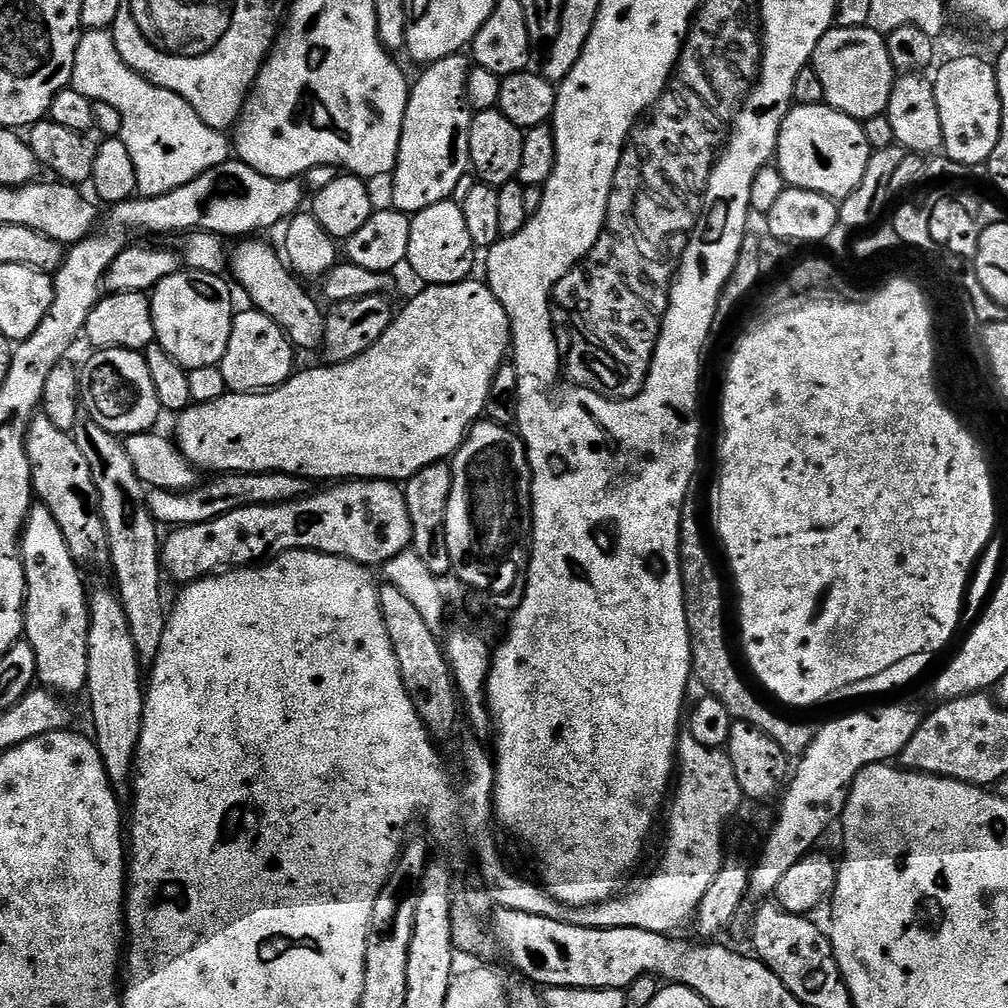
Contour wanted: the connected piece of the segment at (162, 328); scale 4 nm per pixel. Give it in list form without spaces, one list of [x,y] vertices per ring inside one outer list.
[[[181,270],[170,278],[162,278],[162,282],[158,282],[158,286],[150,293],[156,331],[155,343],[161,344],[166,354],[170,354],[170,358],[177,360],[183,368],[191,370],[202,366],[217,366],[226,354],[226,346],[232,333],[234,307],[232,308],[232,292],[224,279],[223,275]]]

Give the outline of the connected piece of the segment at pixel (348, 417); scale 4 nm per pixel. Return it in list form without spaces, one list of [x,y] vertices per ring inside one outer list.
[[[469,278],[457,284],[429,284],[421,287],[421,292],[392,317],[390,326],[370,350],[358,354],[350,362],[341,364],[325,363],[324,368],[308,368],[305,372],[293,371],[292,377],[277,388],[263,392],[228,392],[222,398],[205,404],[192,404],[186,411],[179,413],[180,429],[174,435],[175,443],[180,446],[180,453],[187,458],[197,470],[204,468],[208,474],[235,474],[237,472],[285,472],[303,476],[309,482],[343,482],[346,480],[390,480],[406,482],[418,470],[431,464],[447,461],[460,449],[468,431],[485,415],[484,407],[490,394],[496,372],[506,362],[512,342],[512,327],[506,310],[498,298],[488,289],[483,279]]]

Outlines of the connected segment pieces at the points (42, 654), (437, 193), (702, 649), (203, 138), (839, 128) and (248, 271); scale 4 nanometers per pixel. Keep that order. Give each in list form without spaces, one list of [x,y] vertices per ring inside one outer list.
[[[39,502],[33,503],[30,511],[28,511],[28,520],[24,524],[24,530],[20,537],[20,560],[24,563],[24,636],[28,644],[34,646],[34,658],[36,659],[36,678],[37,681],[47,691],[53,694],[59,694],[61,697],[69,698],[75,692],[83,693],[88,683],[88,598],[89,593],[84,592],[84,580],[80,577],[82,572],[81,565],[74,562],[74,558],[70,554],[70,550],[66,546],[66,538],[62,534],[62,526],[58,526],[58,522],[54,522],[54,514],[50,514],[50,510],[45,504]]]
[[[467,55],[447,56],[427,65],[424,72],[411,85],[408,105],[402,122],[402,138],[398,146],[396,171],[390,177],[392,183],[391,207],[397,212],[415,214],[443,200],[453,199],[456,187],[470,172],[470,126],[474,115],[468,106],[468,74],[470,60]]]
[[[695,499],[684,501],[680,509],[680,573],[684,587],[684,605],[686,622],[692,643],[692,671],[695,679],[707,695],[718,698],[726,710],[730,710],[733,721],[741,720],[769,736],[789,758],[799,758],[814,742],[816,728],[808,724],[795,724],[792,720],[783,720],[775,716],[750,689],[744,685],[736,664],[732,661],[732,652],[728,649],[728,628],[724,625],[724,584],[712,565],[712,556],[704,545],[704,532],[700,529],[700,520],[696,517]]]
[[[85,31],[80,38],[80,45],[74,58],[74,74],[71,88],[93,102],[107,102],[114,106],[118,114],[122,114],[122,130],[118,139],[130,150],[130,158],[134,158],[134,174],[136,175],[136,191],[141,197],[170,194],[170,190],[178,190],[178,186],[186,186],[186,182],[194,182],[206,170],[214,170],[214,166],[224,164],[230,158],[230,140],[219,128],[211,128],[198,118],[198,114],[178,94],[151,84],[145,76],[138,75],[118,54],[116,39],[111,31]]]
[[[825,103],[814,106],[796,104],[788,109],[786,118],[782,122],[782,130],[778,134],[776,143],[774,164],[784,176],[785,185],[817,192],[839,202],[846,199],[854,190],[858,190],[862,182],[862,174],[866,174],[866,166],[872,154],[872,147],[866,142],[864,125],[861,121],[829,108]]]
[[[248,238],[236,248],[236,253],[233,251],[230,256],[230,272],[236,275],[238,283],[244,287],[246,295],[252,299],[251,307],[257,312],[266,314],[274,322],[278,322],[278,326],[288,335],[289,340],[292,341],[293,349],[300,350],[305,348],[306,351],[312,352],[321,347],[324,343],[324,335],[326,334],[326,312],[325,309],[320,309],[316,305],[316,300],[303,288],[305,285],[290,271],[289,265],[268,244],[263,244],[263,239]]]

